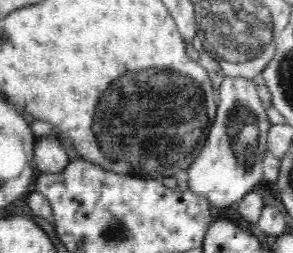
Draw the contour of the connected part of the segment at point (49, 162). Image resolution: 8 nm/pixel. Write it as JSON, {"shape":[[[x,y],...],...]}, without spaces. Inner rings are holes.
{"shape":[[[57,136],[36,137],[33,164],[42,173],[59,174],[70,160]]]}

